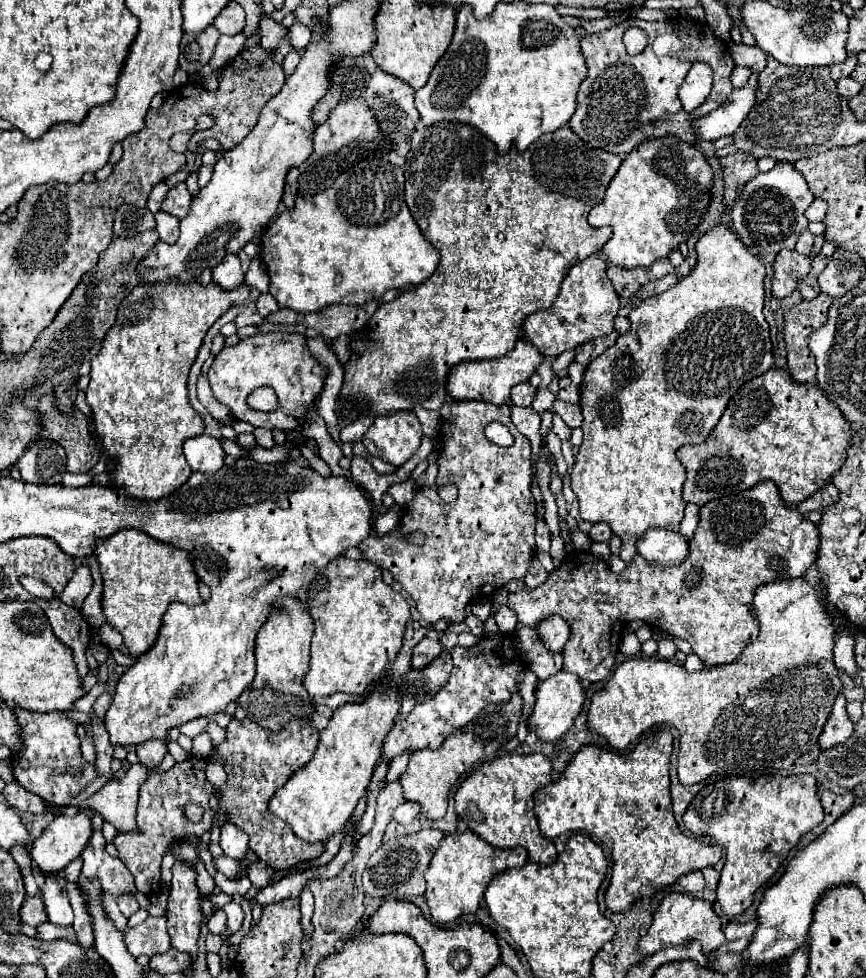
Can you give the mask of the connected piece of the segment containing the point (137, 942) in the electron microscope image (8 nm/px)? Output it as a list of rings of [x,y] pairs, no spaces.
[[[148,917],[144,923],[124,931],[126,947],[134,957],[158,955],[170,949],[170,937],[166,931],[166,917]]]

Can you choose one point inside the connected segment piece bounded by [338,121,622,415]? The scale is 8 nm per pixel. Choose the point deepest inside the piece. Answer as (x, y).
(509, 227)

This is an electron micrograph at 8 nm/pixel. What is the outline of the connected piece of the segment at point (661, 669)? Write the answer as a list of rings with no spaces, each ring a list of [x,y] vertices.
[[[806,577],[760,585],[754,595],[754,611],[760,621],[760,635],[728,665],[688,673],[682,665],[652,657],[634,657],[620,663],[606,687],[592,697],[588,727],[606,737],[612,747],[626,749],[654,723],[674,725],[682,735],[678,751],[678,777],[682,785],[696,785],[712,773],[760,777],[792,767],[798,757],[816,745],[834,699],[842,693],[842,681],[832,659],[836,629]]]

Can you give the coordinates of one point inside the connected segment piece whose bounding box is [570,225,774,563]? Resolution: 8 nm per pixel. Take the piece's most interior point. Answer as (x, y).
(666, 383)

